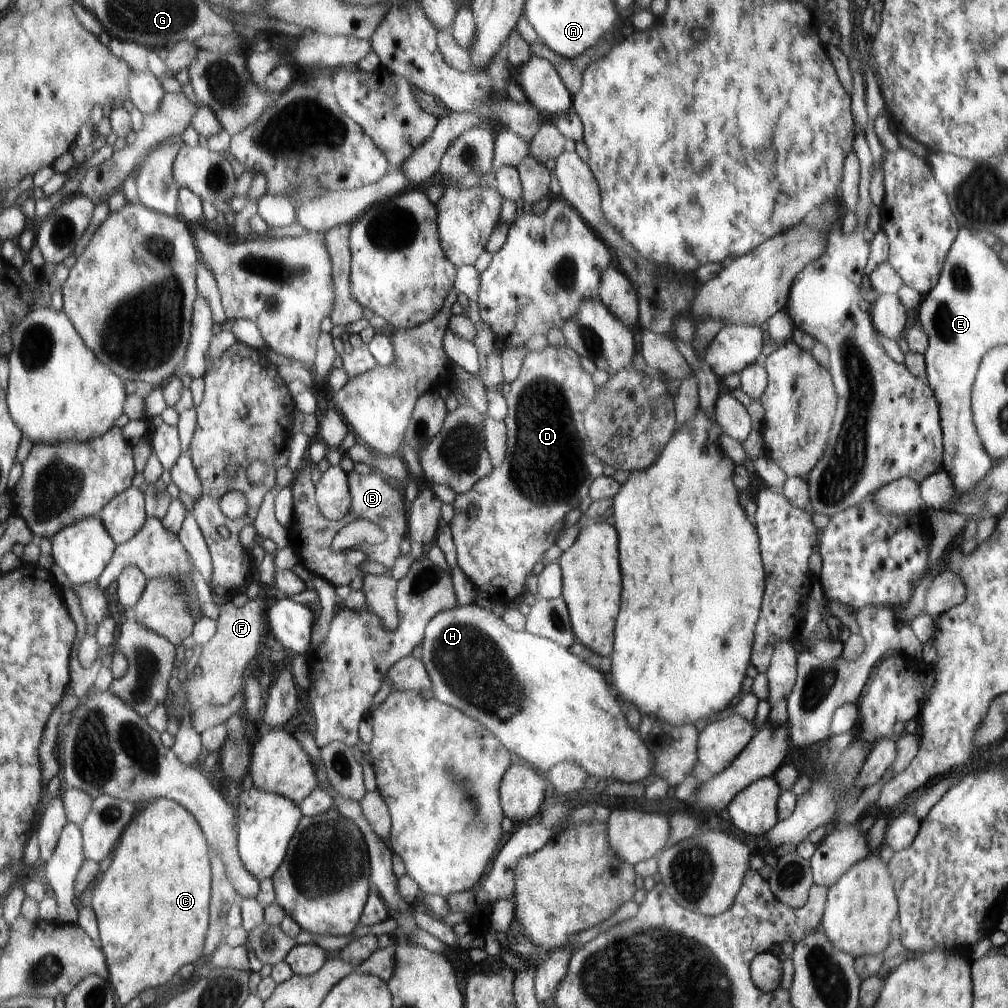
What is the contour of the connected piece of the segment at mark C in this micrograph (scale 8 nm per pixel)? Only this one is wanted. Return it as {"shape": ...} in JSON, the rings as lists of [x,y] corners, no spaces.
{"shape":[[[174,799],[155,800],[126,829],[118,856],[94,890],[92,907],[100,918],[101,941],[111,968],[111,981],[124,1004],[153,988],[160,988],[186,964],[196,964],[205,954],[213,904],[212,846],[197,816]]]}

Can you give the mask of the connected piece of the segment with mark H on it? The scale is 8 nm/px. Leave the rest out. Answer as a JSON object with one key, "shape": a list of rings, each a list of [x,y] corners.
{"shape":[[[470,603],[462,605],[461,607],[454,607],[450,610],[442,611],[428,624],[425,628],[425,636],[421,642],[423,656],[421,660],[425,663],[425,668],[428,670],[431,681],[433,682],[432,694],[436,700],[441,701],[442,704],[450,705],[457,708],[459,711],[466,713],[473,717],[482,726],[486,727],[510,752],[516,754],[526,760],[532,767],[538,768],[544,773],[549,771],[555,764],[563,760],[576,760],[578,764],[582,764],[582,768],[586,768],[592,776],[601,778],[601,780],[620,780],[626,784],[632,782],[640,782],[650,774],[652,768],[651,752],[648,752],[646,744],[642,742],[642,738],[626,724],[626,718],[618,706],[618,700],[610,694],[610,688],[604,680],[604,676],[598,670],[592,670],[588,663],[582,662],[576,655],[562,650],[562,646],[556,641],[550,640],[546,637],[529,633],[528,631],[515,631],[510,628],[502,618],[495,616],[490,610],[484,607],[479,607],[477,603]]]}

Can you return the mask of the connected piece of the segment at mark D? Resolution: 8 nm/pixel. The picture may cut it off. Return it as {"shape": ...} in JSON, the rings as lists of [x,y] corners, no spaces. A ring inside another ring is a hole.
{"shape":[[[549,345],[541,352],[530,351],[524,358],[518,377],[510,385],[510,392],[505,396],[507,400],[507,415],[504,420],[507,428],[505,461],[499,467],[495,467],[492,473],[481,479],[472,490],[456,495],[453,502],[455,515],[448,523],[455,544],[456,560],[459,567],[468,575],[468,578],[473,580],[478,591],[486,592],[493,602],[504,600],[504,605],[506,606],[508,602],[512,602],[512,600],[516,601],[516,598],[520,598],[524,594],[526,578],[532,572],[534,564],[542,558],[542,554],[550,546],[556,544],[556,536],[558,536],[558,532],[564,526],[564,516],[570,510],[578,509],[580,500],[588,494],[588,488],[592,486],[594,479],[597,479],[602,474],[602,470],[604,470],[604,463],[595,455],[595,450],[589,443],[589,436],[587,435],[583,420],[583,412],[586,405],[593,400],[596,385],[594,384],[592,375],[586,374],[582,370],[582,366],[580,366],[580,355],[577,352],[574,352],[570,347],[559,350]]]}

